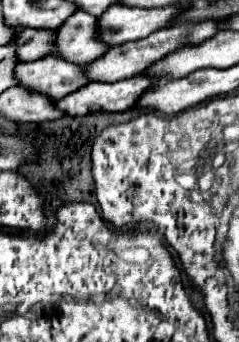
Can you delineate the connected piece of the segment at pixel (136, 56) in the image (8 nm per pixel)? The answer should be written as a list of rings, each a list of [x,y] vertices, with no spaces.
[[[207,20],[207,22],[199,22],[199,24],[181,24],[181,26],[171,26],[171,28],[161,28],[161,32],[153,32],[153,36],[141,38],[141,40],[133,40],[133,42],[125,42],[119,46],[109,48],[109,52],[105,52],[105,56],[101,56],[101,60],[93,60],[93,64],[85,66],[85,78],[89,82],[117,82],[123,78],[133,78],[139,72],[143,72],[147,66],[151,66],[153,62],[161,60],[167,52],[177,50],[179,46],[185,44],[201,44],[203,40],[215,36],[219,22]]]

